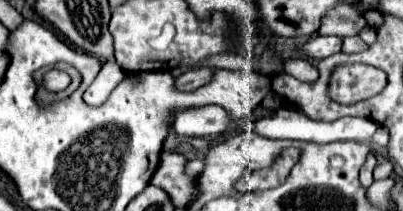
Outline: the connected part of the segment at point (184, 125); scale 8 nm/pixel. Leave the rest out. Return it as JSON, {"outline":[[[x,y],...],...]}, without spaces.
{"outline":[[[200,106],[200,108],[178,110],[174,116],[174,130],[180,136],[216,136],[216,134],[226,132],[230,122],[234,122],[234,120],[222,106]]]}

